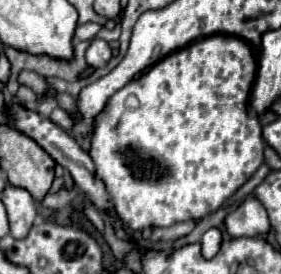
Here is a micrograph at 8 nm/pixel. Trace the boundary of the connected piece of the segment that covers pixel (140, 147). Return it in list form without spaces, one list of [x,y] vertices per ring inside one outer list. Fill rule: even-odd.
[[[215,34],[169,54],[143,74],[143,80],[129,82],[129,86],[109,98],[105,110],[97,116],[89,156],[127,230],[141,232],[145,228],[201,220],[221,208],[227,198],[231,198],[257,172],[263,164],[265,140],[261,122],[247,114],[247,100],[255,74],[255,50],[235,36]],[[129,96],[139,100],[135,110],[125,106]]]

